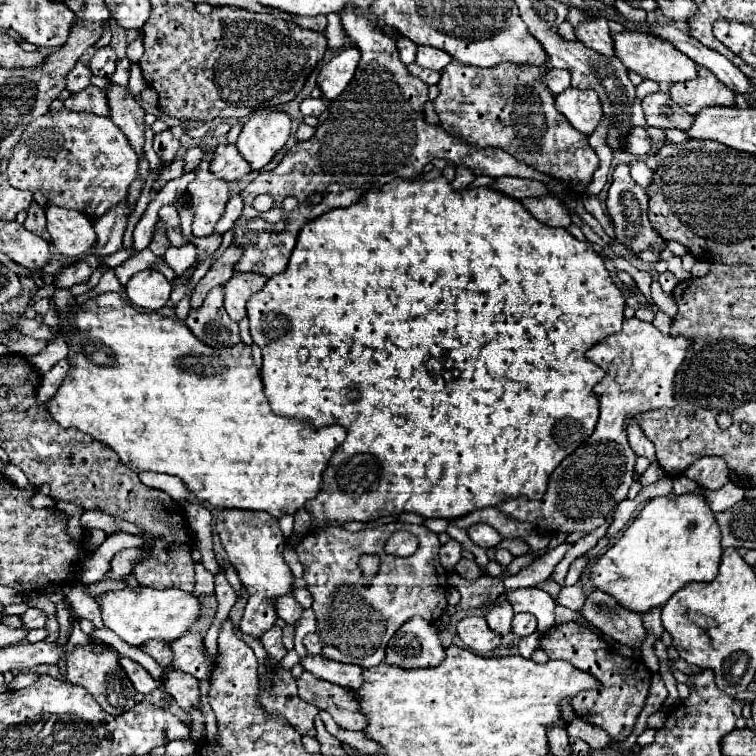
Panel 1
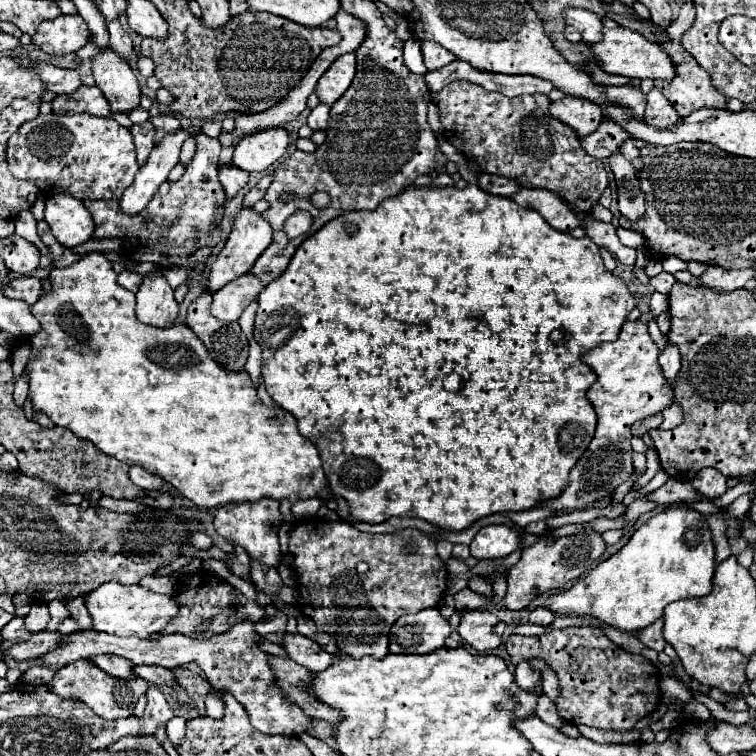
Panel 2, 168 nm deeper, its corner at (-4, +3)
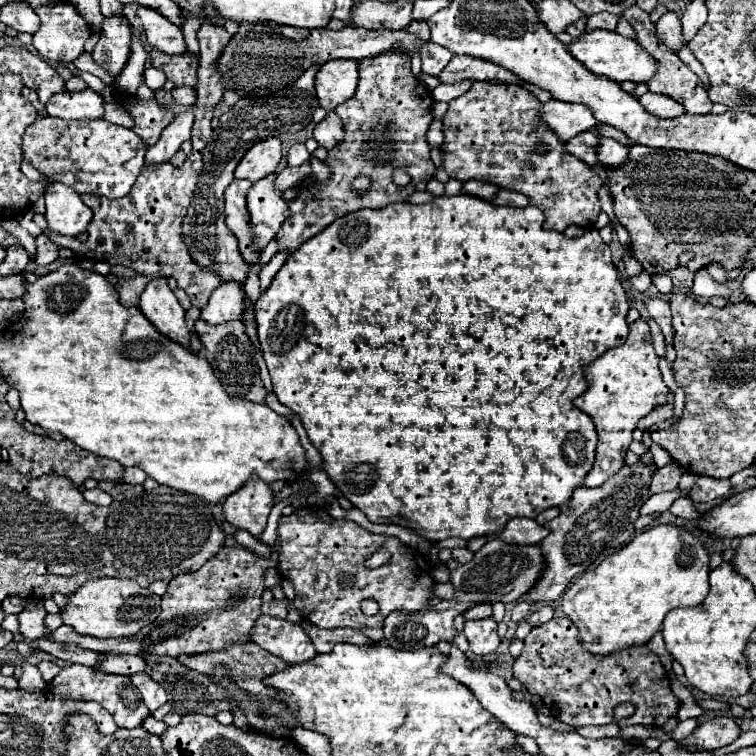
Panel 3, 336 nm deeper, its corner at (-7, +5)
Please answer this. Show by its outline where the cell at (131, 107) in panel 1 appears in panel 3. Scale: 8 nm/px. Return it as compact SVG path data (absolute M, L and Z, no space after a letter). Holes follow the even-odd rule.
M112 17L102 23L100 41L96 43L92 57L98 67L108 71L112 77L118 77L130 57L132 33L124 17Z

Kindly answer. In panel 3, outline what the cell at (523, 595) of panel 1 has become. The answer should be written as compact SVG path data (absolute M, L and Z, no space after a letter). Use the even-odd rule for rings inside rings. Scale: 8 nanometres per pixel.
M672 523L652 525L644 533L636 535L626 547L608 555L594 571L578 577L576 583L564 591L560 607L580 629L580 639L590 653L608 655L624 647L646 645L648 639L662 627L662 619L670 609L696 607L704 601L710 591L708 563L710 555L698 531L688 531L686 527L678 527Z

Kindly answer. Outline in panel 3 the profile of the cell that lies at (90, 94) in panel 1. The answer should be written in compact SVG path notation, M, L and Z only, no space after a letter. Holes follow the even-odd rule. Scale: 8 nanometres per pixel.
M84 89L78 93L62 91L50 97L46 103L50 117L60 119L102 119L104 117L104 99L94 89Z

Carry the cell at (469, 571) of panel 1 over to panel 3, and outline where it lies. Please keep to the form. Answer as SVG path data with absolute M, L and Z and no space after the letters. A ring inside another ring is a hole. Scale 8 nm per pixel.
M478 603L464 613L466 619L482 619L482 617L490 617L490 615L492 615L492 605L490 603Z

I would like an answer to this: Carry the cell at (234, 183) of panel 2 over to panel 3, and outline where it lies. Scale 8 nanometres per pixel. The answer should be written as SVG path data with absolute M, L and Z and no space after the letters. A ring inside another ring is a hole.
M234 179L224 193L224 201L226 201L226 225L238 237L244 261L252 265L260 259L260 253L252 247L252 229L248 227L248 209L246 209L248 189L250 189L248 179Z

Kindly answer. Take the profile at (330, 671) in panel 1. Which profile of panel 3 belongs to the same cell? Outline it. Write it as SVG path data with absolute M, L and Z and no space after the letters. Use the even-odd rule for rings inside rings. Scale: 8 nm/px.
M260 615L252 627L252 641L290 665L306 663L316 657L314 643L304 629L286 619Z

